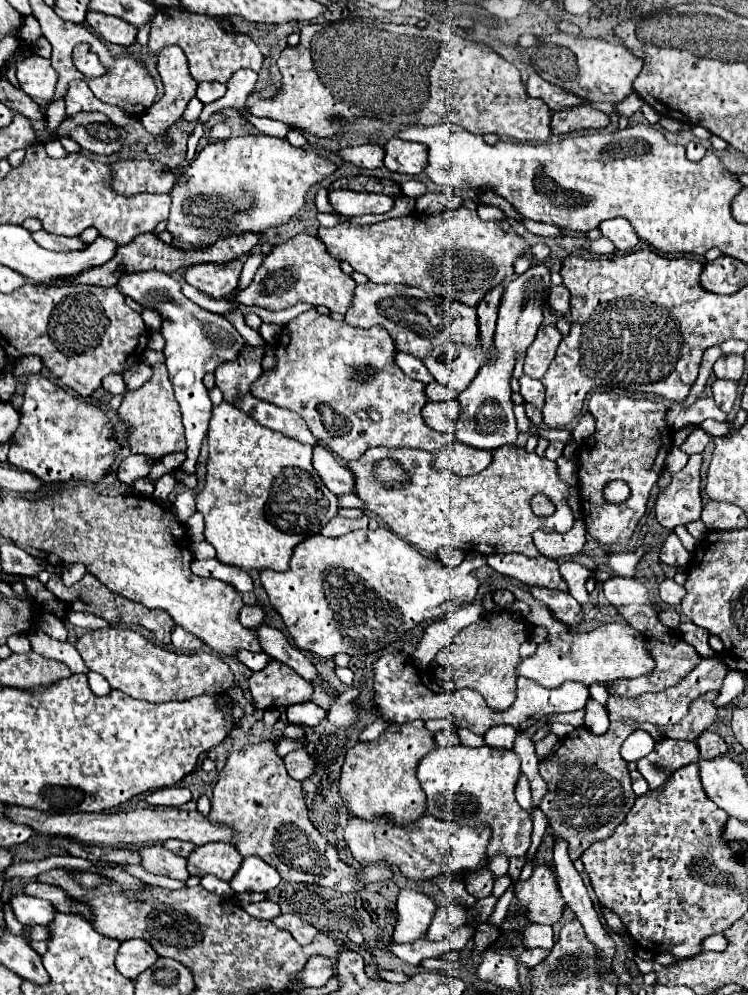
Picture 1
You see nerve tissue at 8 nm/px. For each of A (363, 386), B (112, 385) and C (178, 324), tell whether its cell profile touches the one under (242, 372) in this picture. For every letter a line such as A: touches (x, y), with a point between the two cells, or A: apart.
A: touches (254, 381)
B: apart
C: touches (231, 360)

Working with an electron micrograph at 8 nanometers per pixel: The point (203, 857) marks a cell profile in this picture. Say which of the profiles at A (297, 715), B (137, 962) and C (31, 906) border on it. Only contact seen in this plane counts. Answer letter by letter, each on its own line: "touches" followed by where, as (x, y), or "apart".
A: apart
B: apart
C: apart

